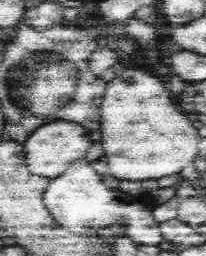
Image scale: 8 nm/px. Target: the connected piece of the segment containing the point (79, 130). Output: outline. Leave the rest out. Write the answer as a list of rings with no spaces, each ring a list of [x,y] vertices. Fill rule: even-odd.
[[[47,121],[32,132],[23,147],[30,172],[36,176],[53,179],[62,176],[73,162],[84,158],[90,144],[92,144],[90,134],[79,124],[66,121],[52,121],[51,123]]]

